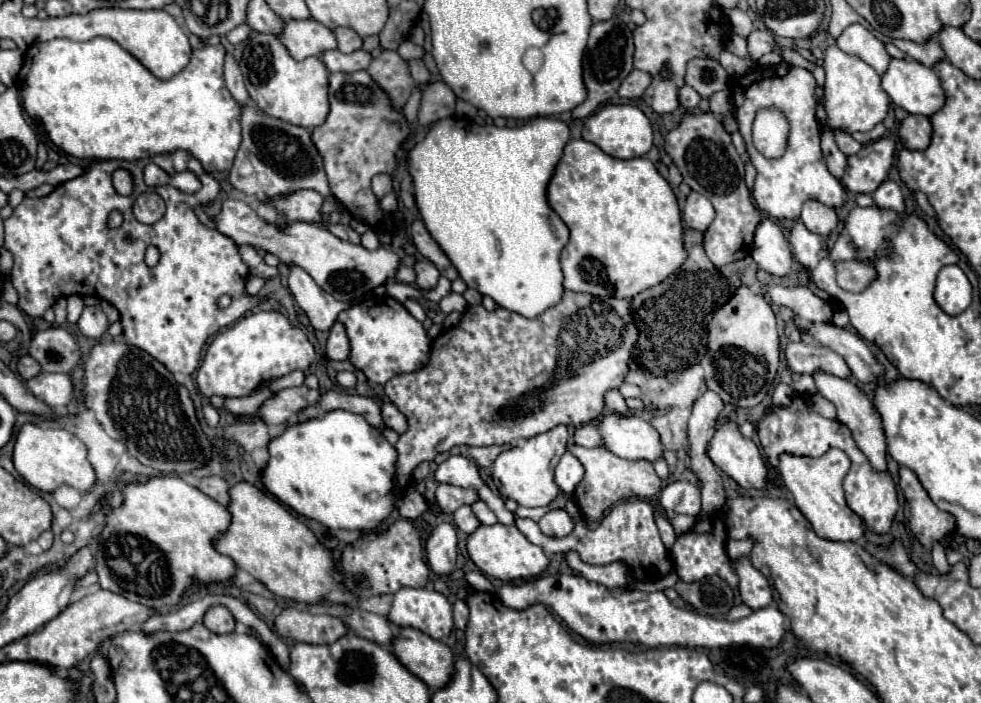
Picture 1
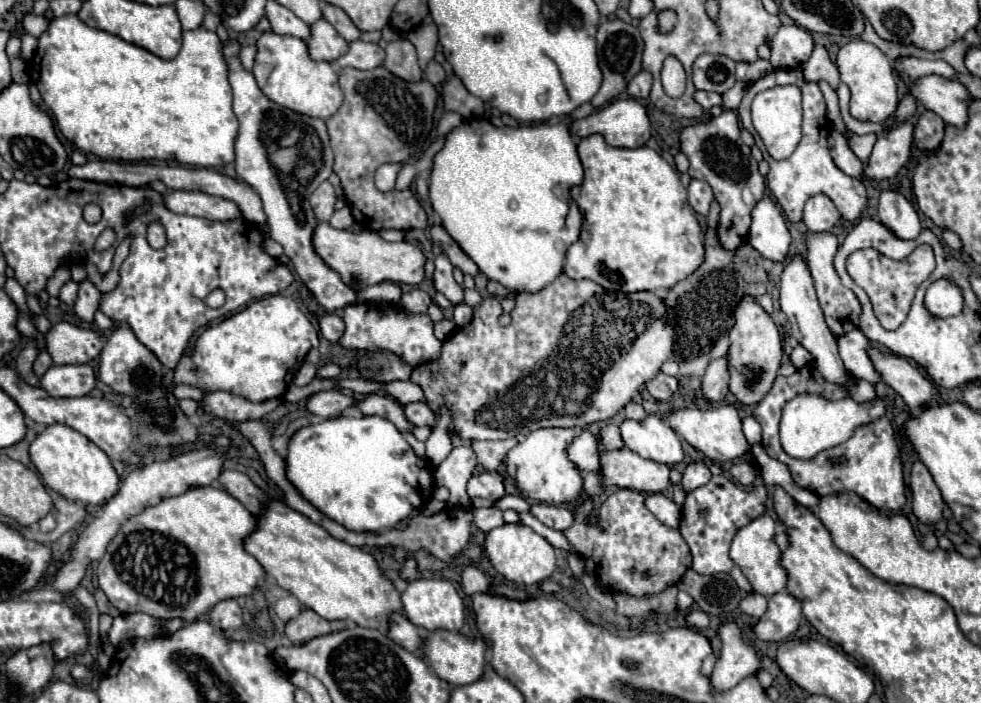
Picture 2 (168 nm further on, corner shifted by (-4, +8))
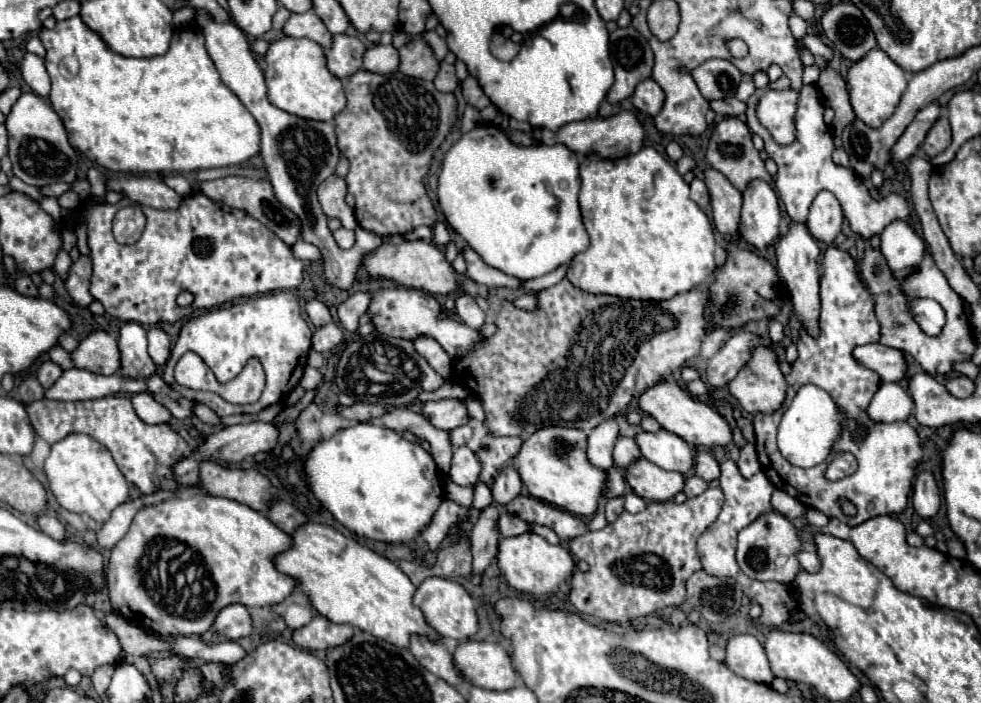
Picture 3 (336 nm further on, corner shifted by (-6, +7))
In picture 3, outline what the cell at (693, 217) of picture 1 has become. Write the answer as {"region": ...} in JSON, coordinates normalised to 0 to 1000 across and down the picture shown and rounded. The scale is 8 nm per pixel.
{"region":[[[710,252],[704,257],[704,283],[706,283],[715,297],[719,297],[719,294],[723,292],[721,266],[719,266],[719,260],[717,260],[715,255],[710,255]]]}

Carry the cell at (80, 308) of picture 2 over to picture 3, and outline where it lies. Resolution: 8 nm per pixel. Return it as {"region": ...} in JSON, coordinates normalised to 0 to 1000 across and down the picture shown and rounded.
{"region":[[[83,363],[81,371],[74,374],[70,394],[66,400],[66,408],[72,420],[72,425],[81,437],[91,437],[95,431],[95,420],[91,417],[91,405],[93,405],[93,368]]]}

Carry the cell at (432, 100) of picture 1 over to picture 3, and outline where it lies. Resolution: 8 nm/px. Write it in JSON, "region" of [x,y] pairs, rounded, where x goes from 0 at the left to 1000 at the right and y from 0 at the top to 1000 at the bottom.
{"region":[[[478,107],[474,115],[470,115],[470,132],[472,132],[472,141],[476,149],[482,149],[486,158],[490,158],[492,152],[498,149],[498,141],[496,135],[490,129],[488,118]]]}

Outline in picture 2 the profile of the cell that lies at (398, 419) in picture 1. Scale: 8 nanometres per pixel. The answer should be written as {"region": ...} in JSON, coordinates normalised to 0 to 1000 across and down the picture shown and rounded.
{"region":[[[423,572],[423,575],[415,575],[411,578],[415,597],[419,597],[423,606],[437,606],[441,609],[445,603],[445,589],[433,575],[433,572]]]}

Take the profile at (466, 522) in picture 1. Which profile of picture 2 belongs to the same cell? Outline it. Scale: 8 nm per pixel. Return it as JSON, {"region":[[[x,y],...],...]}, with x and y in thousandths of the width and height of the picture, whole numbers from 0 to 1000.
{"region":[[[486,723],[486,725],[482,725],[482,734],[484,734],[484,740],[482,740],[484,748],[490,751],[492,757],[498,757],[498,754],[515,745],[513,728],[507,723]]]}

